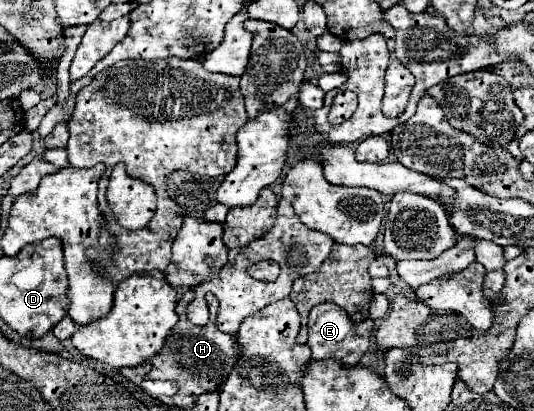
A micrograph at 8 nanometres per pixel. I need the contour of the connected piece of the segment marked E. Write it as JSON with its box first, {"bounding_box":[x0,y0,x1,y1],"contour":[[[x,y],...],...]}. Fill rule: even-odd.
{"bounding_box":[308,305,374,365],"contour":[[[318,305],[310,311],[308,321],[308,345],[312,349],[312,359],[328,359],[334,357],[346,365],[358,363],[362,355],[370,349],[370,337],[374,331],[374,321],[366,319],[364,323],[352,323],[346,311],[334,305]]]}

